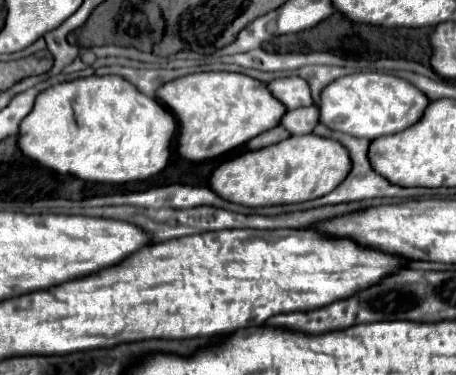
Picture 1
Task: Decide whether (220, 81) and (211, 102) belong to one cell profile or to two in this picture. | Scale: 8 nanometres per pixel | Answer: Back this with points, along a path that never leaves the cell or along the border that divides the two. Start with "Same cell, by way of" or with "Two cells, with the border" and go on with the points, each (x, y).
Same cell, by way of (207, 87)

